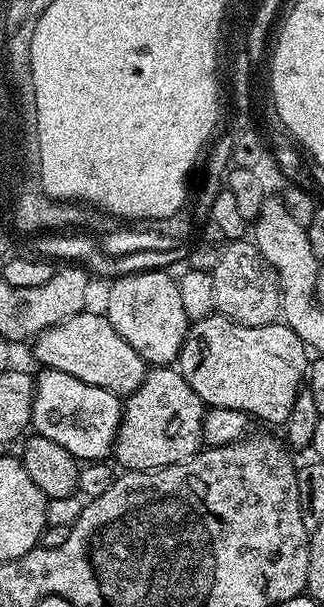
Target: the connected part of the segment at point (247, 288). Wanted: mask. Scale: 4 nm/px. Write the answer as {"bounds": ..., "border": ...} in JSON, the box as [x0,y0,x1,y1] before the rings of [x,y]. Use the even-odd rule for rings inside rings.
{"bounds":[210,240,282,326],"border":[[[234,240],[223,250],[216,268],[210,274],[214,310],[245,326],[263,326],[279,321],[282,312],[282,293],[274,269],[260,256],[250,240]]]}

